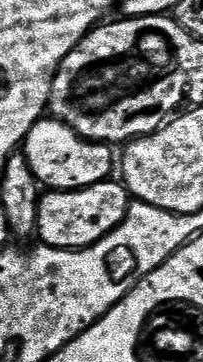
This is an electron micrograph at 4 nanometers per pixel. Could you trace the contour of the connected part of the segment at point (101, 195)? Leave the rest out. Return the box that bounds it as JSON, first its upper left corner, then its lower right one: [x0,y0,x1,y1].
[36,179,132,248]

